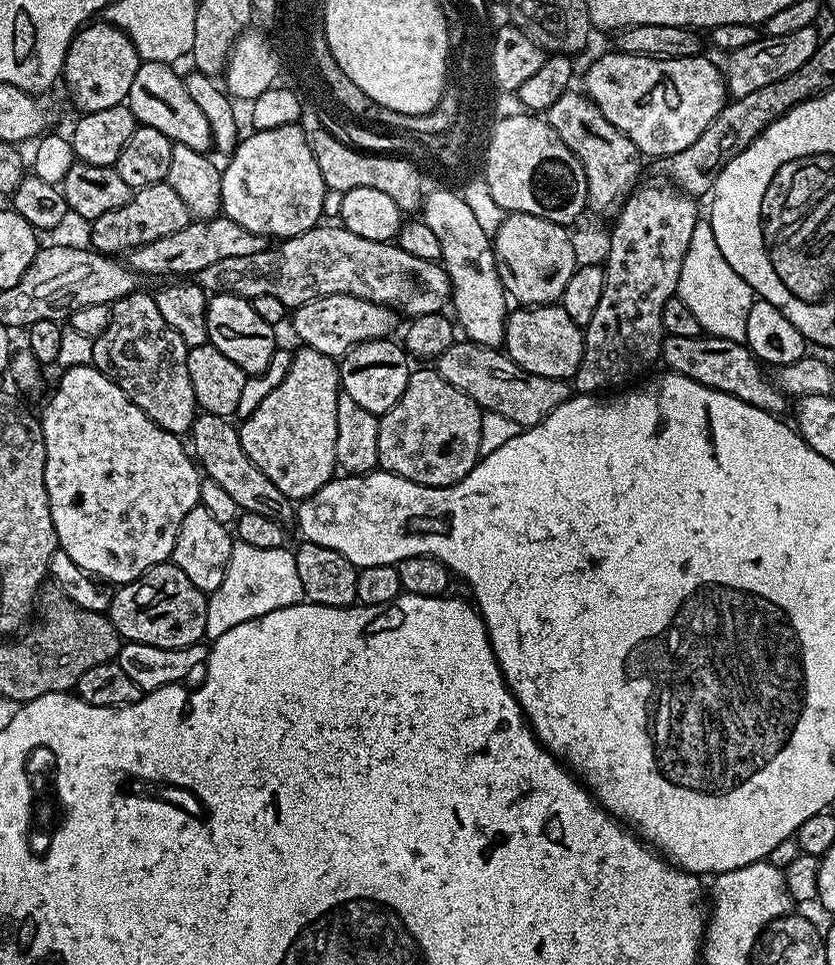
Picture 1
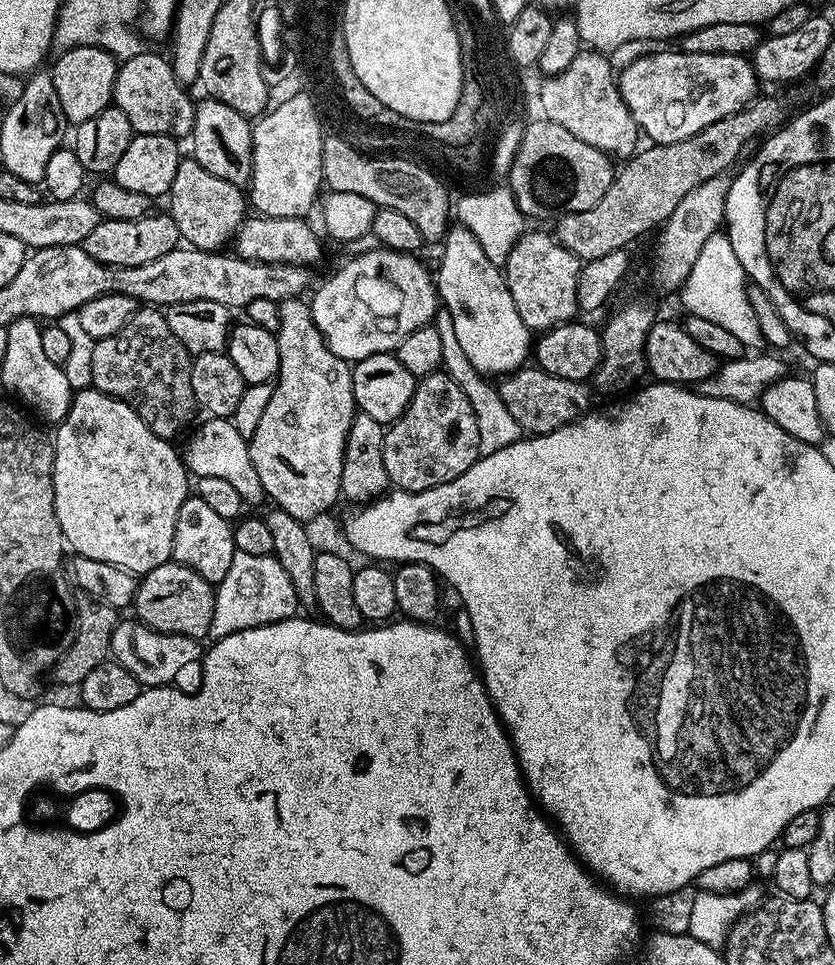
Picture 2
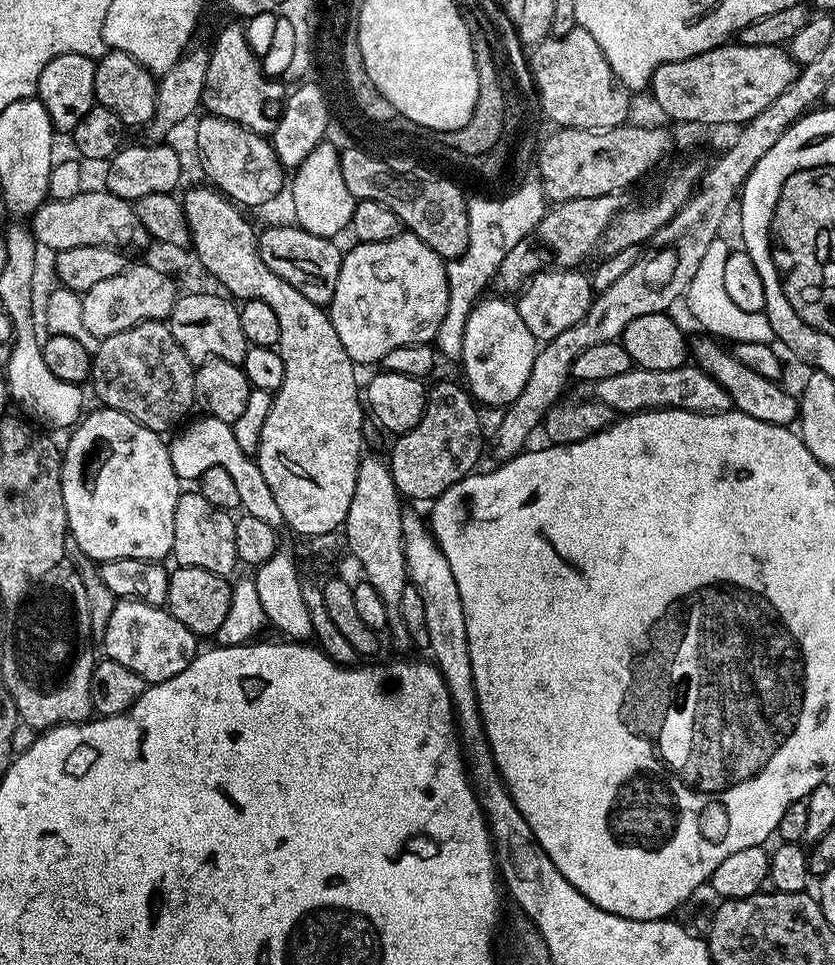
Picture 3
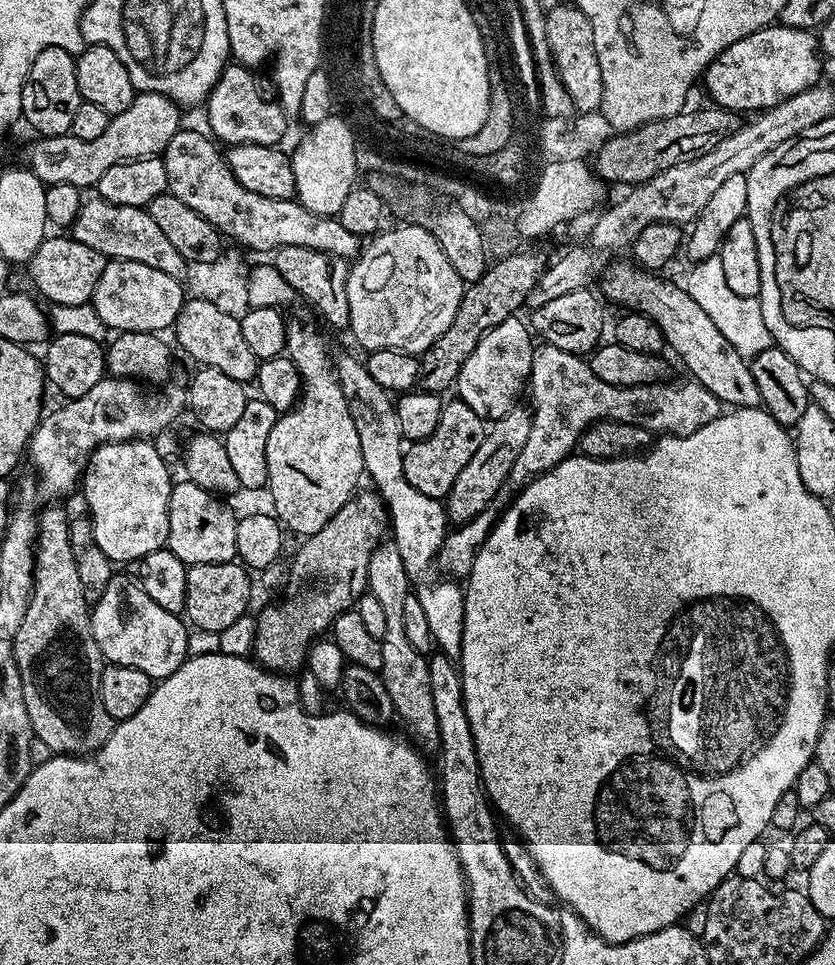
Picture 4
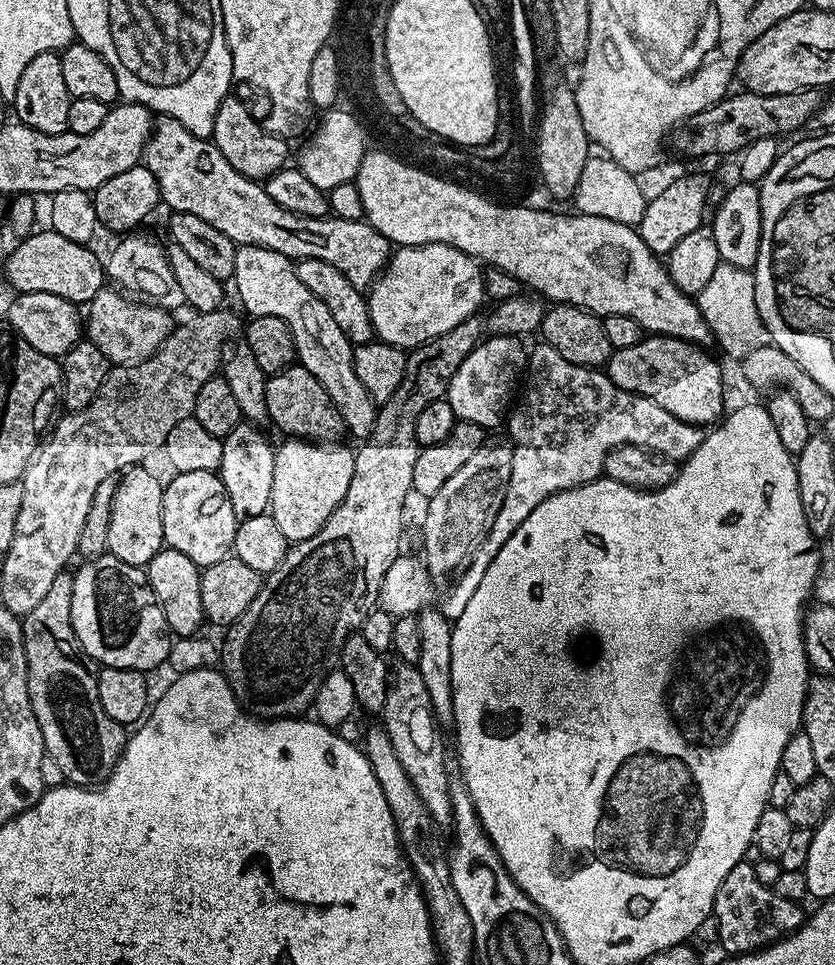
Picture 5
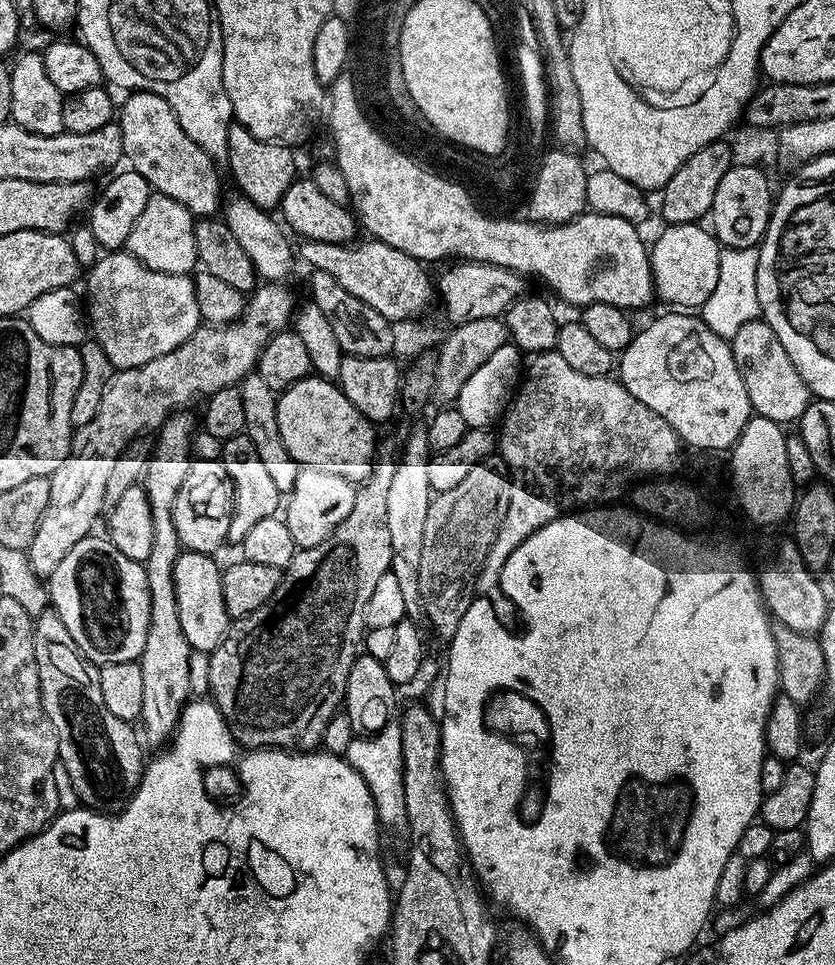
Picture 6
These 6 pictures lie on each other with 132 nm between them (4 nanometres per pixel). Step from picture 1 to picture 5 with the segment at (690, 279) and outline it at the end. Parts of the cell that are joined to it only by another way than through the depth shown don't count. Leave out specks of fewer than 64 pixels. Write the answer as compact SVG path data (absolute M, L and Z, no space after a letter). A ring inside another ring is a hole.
M719 263L714 274L710 277L710 282L704 286L699 295L695 297L696 305L702 310L702 318L706 318L706 326L710 326L712 331L712 339L728 356L733 356L736 362L743 361L746 354L750 354L750 350L762 347L763 344L769 343L770 337L766 326L762 322L762 318L758 314L758 306L754 298L754 282L755 275L747 268L739 268L738 266L730 266L726 263Z

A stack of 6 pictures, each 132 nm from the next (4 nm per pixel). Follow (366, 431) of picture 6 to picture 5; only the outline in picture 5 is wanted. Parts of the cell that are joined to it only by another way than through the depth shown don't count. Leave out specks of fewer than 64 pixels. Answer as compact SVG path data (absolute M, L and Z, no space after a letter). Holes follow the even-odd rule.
M299 366L284 368L280 372L271 373L266 382L266 410L269 421L277 424L288 438L299 438L313 442L336 442L340 435L345 435L346 429L334 402L330 402L330 394L322 390L320 383L310 374L310 370Z

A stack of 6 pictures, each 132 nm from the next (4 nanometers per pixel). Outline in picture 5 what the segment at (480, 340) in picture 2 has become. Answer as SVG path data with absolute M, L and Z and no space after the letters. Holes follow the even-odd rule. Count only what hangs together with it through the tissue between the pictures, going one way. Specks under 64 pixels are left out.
M489 335L468 355L466 362L458 366L458 374L454 374L446 397L457 420L474 422L485 430L492 430L499 424L501 427L505 423L506 413L517 391L516 379L519 376L521 379L526 372L526 348L520 344L523 343L514 336Z

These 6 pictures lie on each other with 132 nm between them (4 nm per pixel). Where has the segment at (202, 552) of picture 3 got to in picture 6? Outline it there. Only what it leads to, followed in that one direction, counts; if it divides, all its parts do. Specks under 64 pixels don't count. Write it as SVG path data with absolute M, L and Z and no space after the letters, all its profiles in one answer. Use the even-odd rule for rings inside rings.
M193 459L182 481L182 490L174 502L174 530L178 530L181 545L190 552L216 554L220 547L225 547L230 530L232 503L234 502L234 482L226 474L223 459Z

